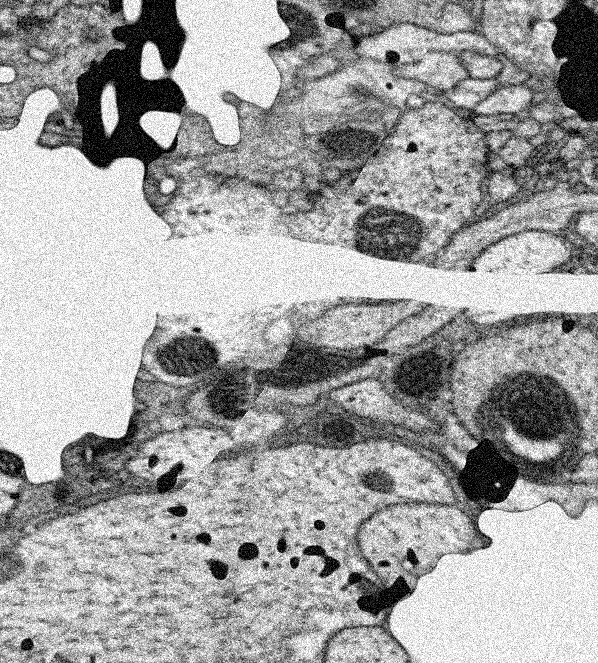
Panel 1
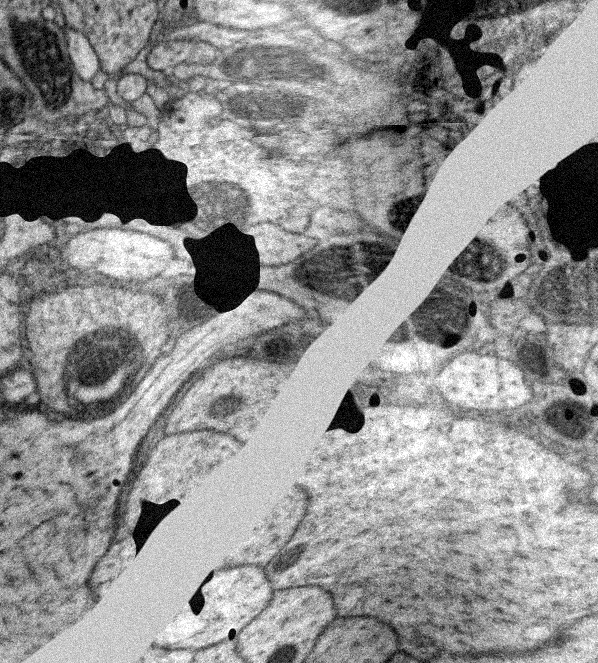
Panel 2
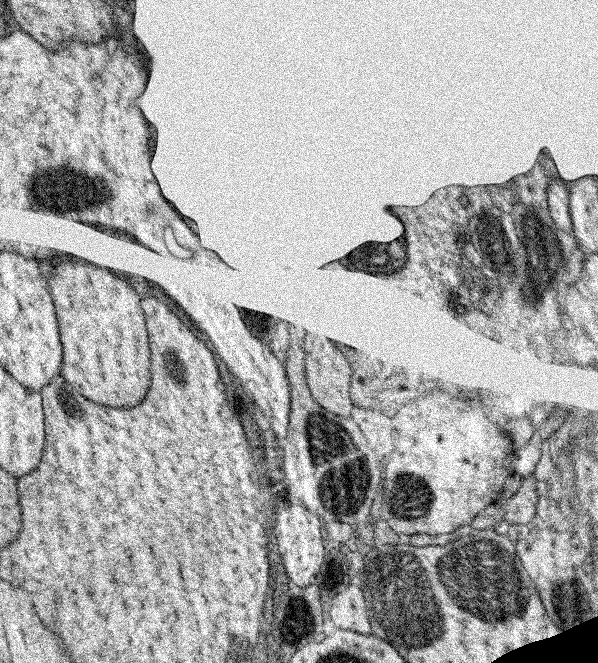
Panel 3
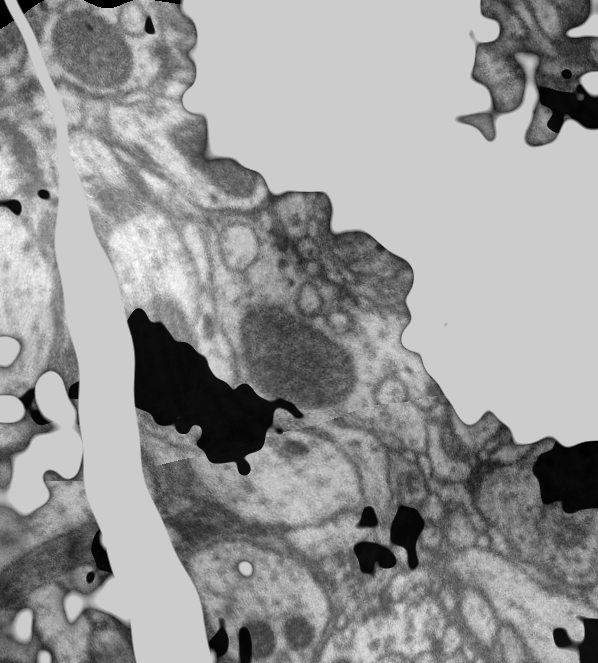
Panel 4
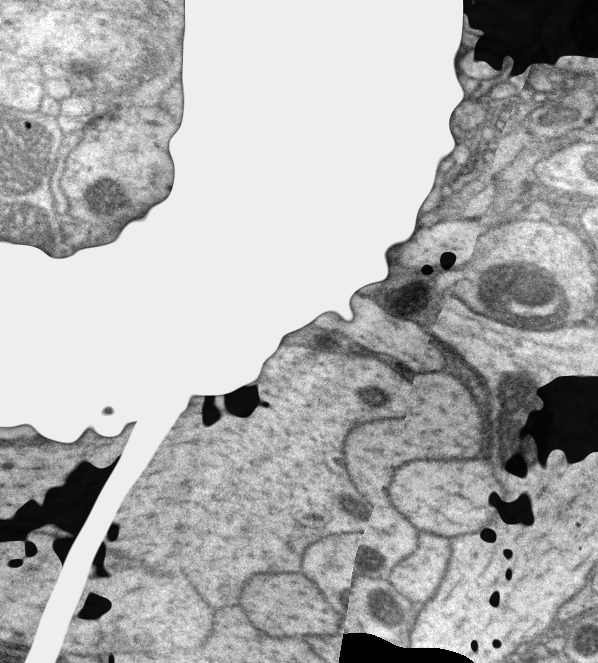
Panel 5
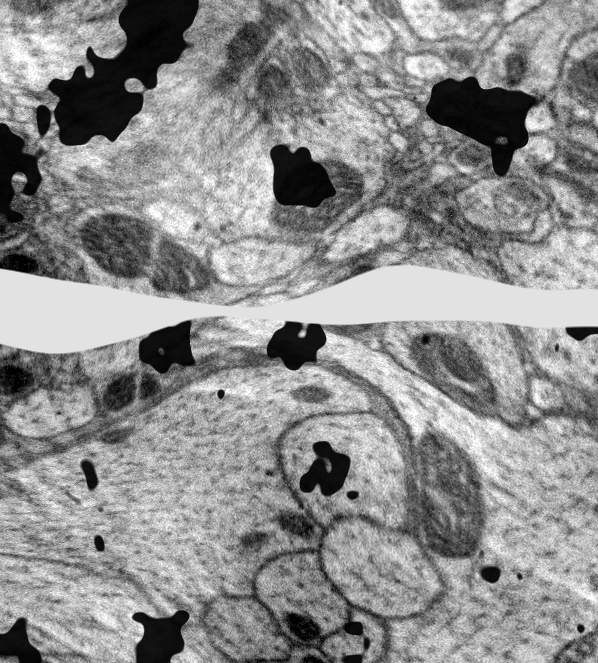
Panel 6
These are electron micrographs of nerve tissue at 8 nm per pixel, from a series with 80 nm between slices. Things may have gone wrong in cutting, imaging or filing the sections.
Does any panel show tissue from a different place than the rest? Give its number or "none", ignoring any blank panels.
4

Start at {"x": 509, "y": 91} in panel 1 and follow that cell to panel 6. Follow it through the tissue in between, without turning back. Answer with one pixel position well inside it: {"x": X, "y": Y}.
{"x": 425, "y": 66}

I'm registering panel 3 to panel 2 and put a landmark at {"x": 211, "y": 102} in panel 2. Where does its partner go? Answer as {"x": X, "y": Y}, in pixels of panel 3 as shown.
{"x": 487, "y": 202}

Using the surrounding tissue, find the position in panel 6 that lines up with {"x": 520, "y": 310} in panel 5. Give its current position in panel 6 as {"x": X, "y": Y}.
{"x": 443, "y": 376}

